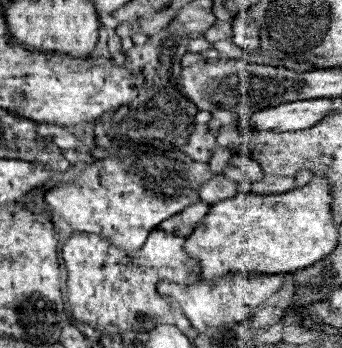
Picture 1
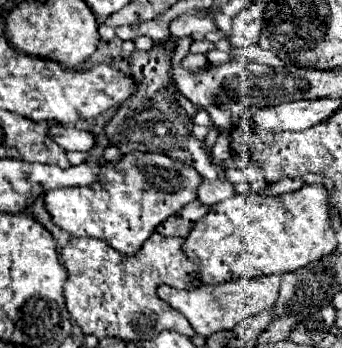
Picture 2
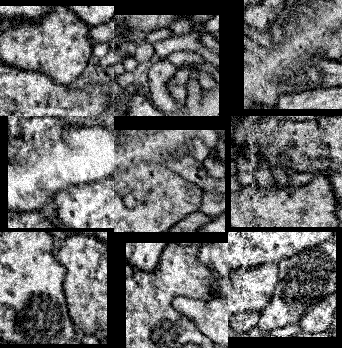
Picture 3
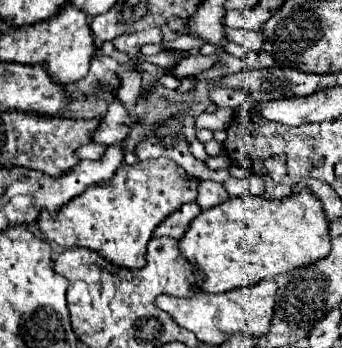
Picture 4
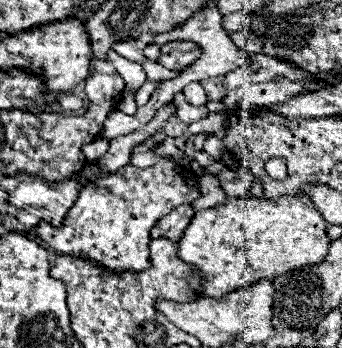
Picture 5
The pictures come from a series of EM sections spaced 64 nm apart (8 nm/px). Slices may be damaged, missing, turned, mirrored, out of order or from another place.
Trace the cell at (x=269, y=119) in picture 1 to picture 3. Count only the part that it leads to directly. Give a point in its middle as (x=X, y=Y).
(x=330, y=103)

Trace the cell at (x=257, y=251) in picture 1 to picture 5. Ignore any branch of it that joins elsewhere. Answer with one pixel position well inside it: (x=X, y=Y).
(x=247, y=240)

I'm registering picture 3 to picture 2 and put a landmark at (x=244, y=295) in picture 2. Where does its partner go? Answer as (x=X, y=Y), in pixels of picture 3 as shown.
(x=243, y=281)

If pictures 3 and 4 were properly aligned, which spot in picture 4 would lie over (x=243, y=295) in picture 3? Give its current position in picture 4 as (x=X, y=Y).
(x=244, y=309)

